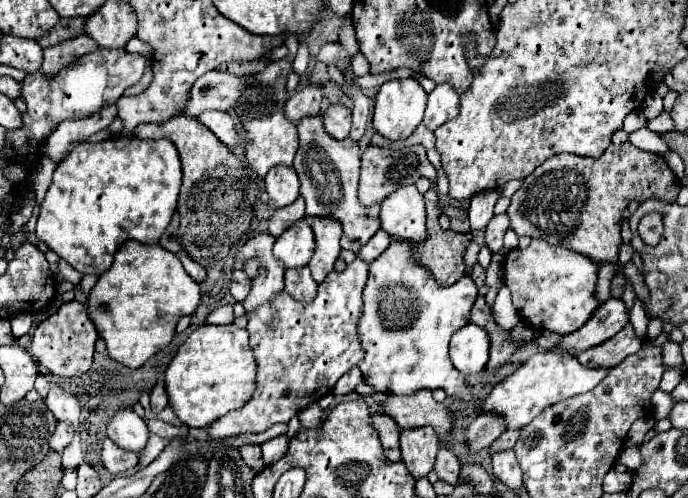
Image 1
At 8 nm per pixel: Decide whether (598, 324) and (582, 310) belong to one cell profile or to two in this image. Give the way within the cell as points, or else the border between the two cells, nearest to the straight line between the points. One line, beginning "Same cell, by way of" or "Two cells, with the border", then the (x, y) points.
Two cells, with the border (563, 337), (567, 336), (568, 334), (571, 334), (572, 332), (575, 332), (576, 330), (579, 330), (594, 315), (594, 312), (601, 306), (601, 303)

